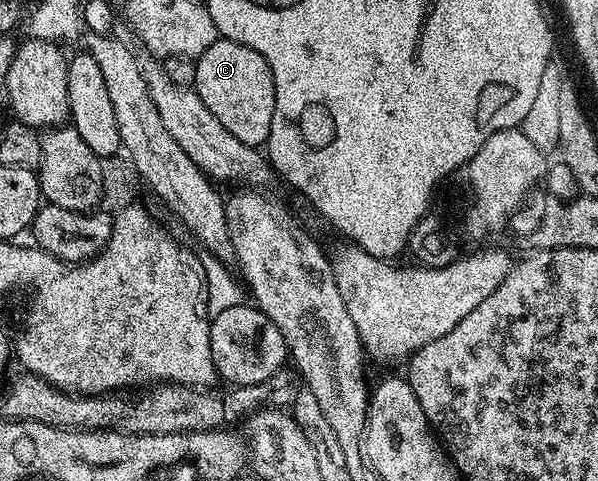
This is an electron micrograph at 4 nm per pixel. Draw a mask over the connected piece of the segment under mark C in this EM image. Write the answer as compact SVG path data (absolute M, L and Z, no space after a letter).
M220 39L195 61L195 94L213 111L213 116L241 143L266 146L275 110L275 84L269 63L253 47Z

